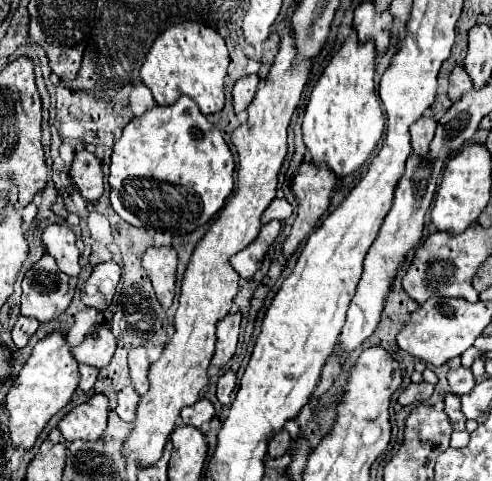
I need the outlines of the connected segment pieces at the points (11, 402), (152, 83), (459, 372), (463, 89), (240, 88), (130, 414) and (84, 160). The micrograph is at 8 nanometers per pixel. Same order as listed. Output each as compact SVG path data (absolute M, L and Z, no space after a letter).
M55 331L49 337L41 339L33 347L31 357L19 371L5 399L5 407L9 411L9 431L11 431L13 445L29 451L35 445L43 427L49 423L49 419L71 401L71 395L77 389L77 383L79 383L77 361L73 359L65 343L65 335Z
M181 23L157 37L141 67L141 79L143 85L151 89L157 105L173 105L181 95L187 95L197 103L203 115L213 115L225 107L227 67L229 51L217 31L201 23Z
M465 367L451 369L451 371L449 371L449 375L447 375L447 381L449 381L451 391L453 391L453 393L457 393L459 397L467 395L467 393L475 387L473 373L471 373L471 369L465 369Z
M463 63L455 65L455 69L449 75L449 99L457 101L463 93L467 93L473 87L473 81L469 77L469 73L465 73Z
M247 75L241 77L235 87L233 87L233 99L235 99L235 111L245 111L249 107L249 103L255 97L259 85L259 75Z
M125 387L119 391L119 401L117 401L117 415L131 423L133 417L135 417L135 411L137 411L137 401L139 401L139 395L133 387Z
M83 149L75 155L69 175L87 203L99 201L99 197L103 195L103 171L101 171L101 163L91 151Z

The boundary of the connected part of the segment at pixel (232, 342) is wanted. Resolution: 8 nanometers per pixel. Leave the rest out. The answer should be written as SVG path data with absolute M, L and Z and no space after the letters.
M239 311L235 315L227 315L223 321L217 323L217 349L211 359L211 365L225 367L227 361L235 355L239 339L239 323L241 323Z

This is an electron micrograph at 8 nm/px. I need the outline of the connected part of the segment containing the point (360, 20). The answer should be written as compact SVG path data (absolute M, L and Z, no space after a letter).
M365 1L355 9L353 29L357 29L359 41L373 41L379 55L387 53L391 23L393 23L391 13L389 11L377 13L369 1Z

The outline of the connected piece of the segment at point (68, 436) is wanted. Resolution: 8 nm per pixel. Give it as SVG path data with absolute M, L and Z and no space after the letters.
M93 395L77 405L59 421L59 429L65 441L97 441L107 429L107 397Z

